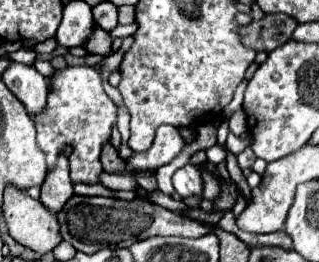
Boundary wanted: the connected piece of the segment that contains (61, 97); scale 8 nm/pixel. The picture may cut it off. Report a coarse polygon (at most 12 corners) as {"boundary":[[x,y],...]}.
{"boundary":[[93,66],[49,78],[35,116],[49,170],[71,144],[71,180],[95,184],[117,108]]}

